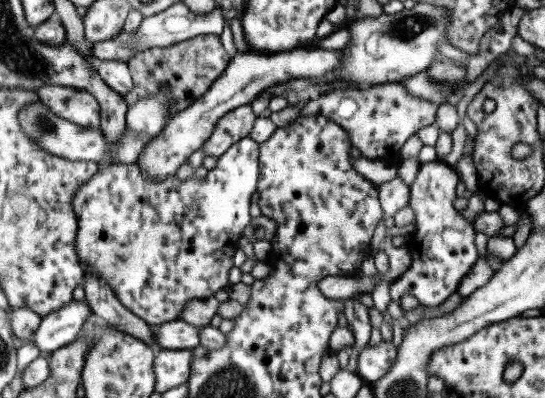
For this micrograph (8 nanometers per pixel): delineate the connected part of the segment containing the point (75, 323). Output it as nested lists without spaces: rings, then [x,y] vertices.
[[[72,299],[64,307],[41,317],[38,328],[30,338],[39,352],[51,353],[74,342],[80,336],[79,330],[91,311],[85,300]]]

